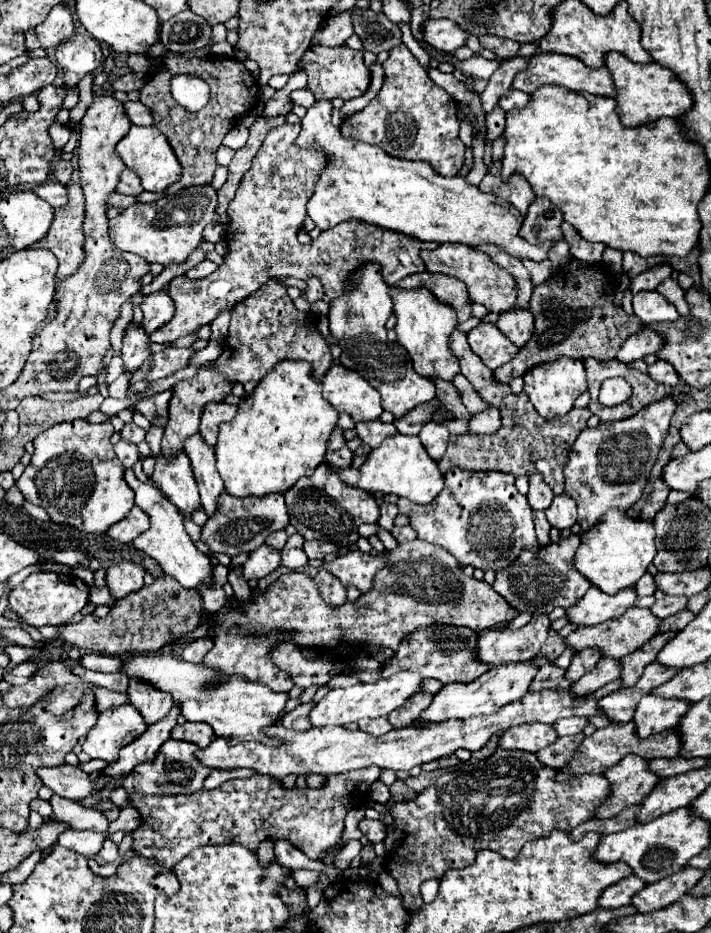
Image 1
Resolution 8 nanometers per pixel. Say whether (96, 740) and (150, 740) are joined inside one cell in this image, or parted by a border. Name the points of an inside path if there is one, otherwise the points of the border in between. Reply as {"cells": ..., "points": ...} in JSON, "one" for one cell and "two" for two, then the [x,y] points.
{"cells":"two","points":[[108,763],[115,762],[118,759],[119,751],[136,740],[140,734],[143,734],[148,729],[148,725]]}

